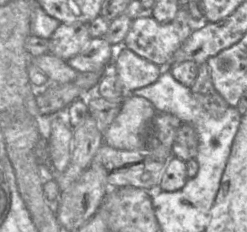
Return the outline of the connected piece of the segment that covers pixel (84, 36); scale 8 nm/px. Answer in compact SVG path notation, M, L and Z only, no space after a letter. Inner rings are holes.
M60 23L49 38L48 53L67 61L81 53L91 38L89 23Z

